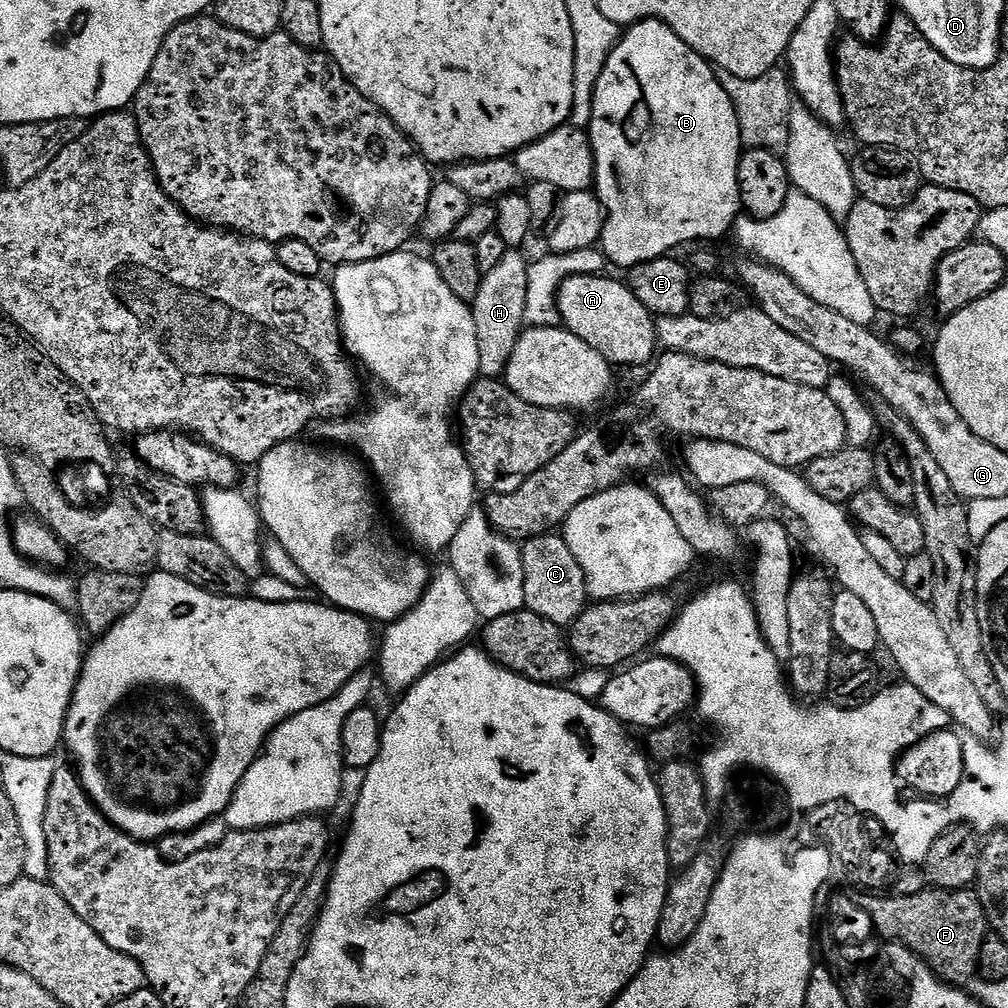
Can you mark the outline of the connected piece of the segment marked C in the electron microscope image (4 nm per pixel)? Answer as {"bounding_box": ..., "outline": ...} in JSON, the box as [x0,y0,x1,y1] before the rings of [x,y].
{"bounding_box":[521,532,590,627],"outline":[[[549,532],[533,536],[521,545],[521,552],[525,609],[560,627],[569,627],[584,612],[590,597],[585,572],[566,545],[563,535]]]}

